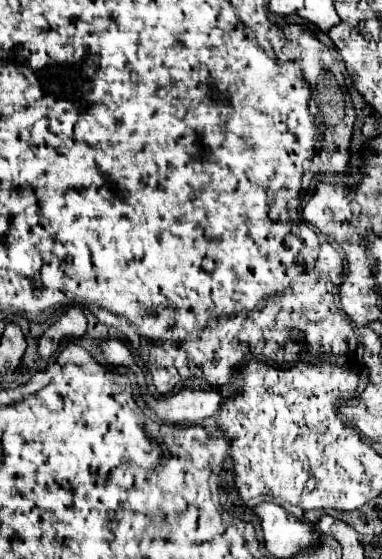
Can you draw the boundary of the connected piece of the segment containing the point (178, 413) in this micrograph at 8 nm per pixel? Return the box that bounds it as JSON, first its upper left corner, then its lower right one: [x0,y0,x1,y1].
[152,389,220,423]

